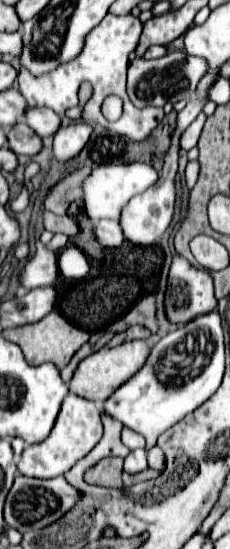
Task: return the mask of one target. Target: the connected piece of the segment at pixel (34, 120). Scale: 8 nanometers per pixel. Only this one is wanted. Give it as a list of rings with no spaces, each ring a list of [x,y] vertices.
[[[26,107],[24,119],[26,119],[26,125],[34,129],[40,137],[54,135],[54,131],[58,131],[60,127],[60,115],[56,115],[54,111],[48,111],[46,107]]]

